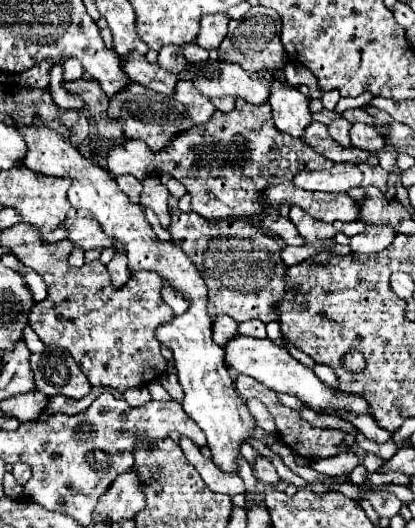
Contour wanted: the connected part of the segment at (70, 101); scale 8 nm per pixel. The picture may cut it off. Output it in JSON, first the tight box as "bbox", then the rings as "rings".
{"bbox":[46,64,84,110],"rings":[[[60,64],[58,66],[52,66],[50,68],[50,84],[46,86],[46,90],[50,92],[54,104],[58,108],[64,108],[64,110],[68,110],[68,108],[82,108],[84,102],[80,98],[72,96],[72,94],[68,94],[62,88],[62,82],[64,82],[64,78],[62,78],[62,66]]]}

